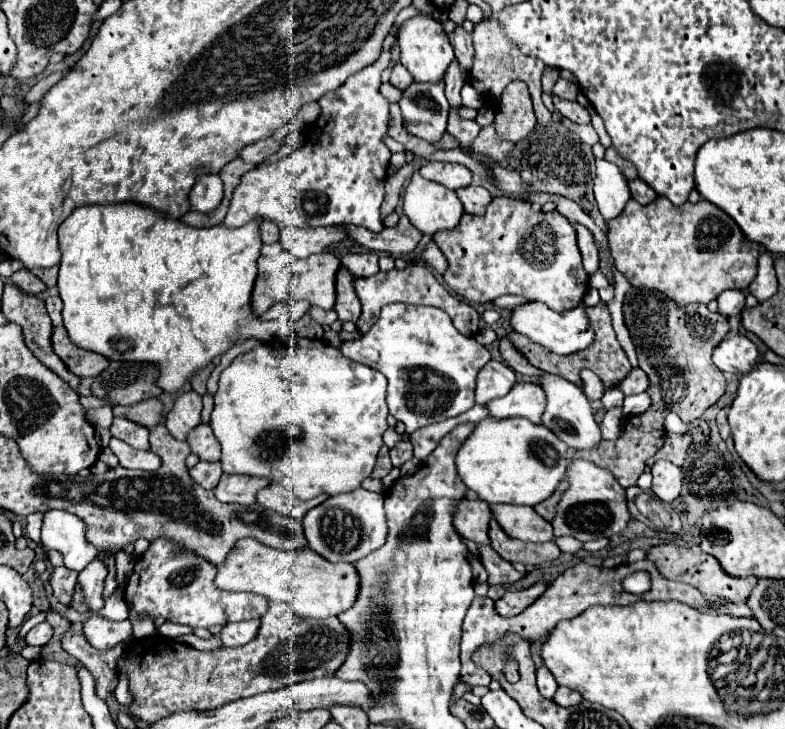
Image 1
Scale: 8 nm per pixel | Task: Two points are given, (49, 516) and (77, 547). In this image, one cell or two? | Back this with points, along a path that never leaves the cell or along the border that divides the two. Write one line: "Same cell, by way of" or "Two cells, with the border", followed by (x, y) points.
Same cell, by way of (67, 530)

